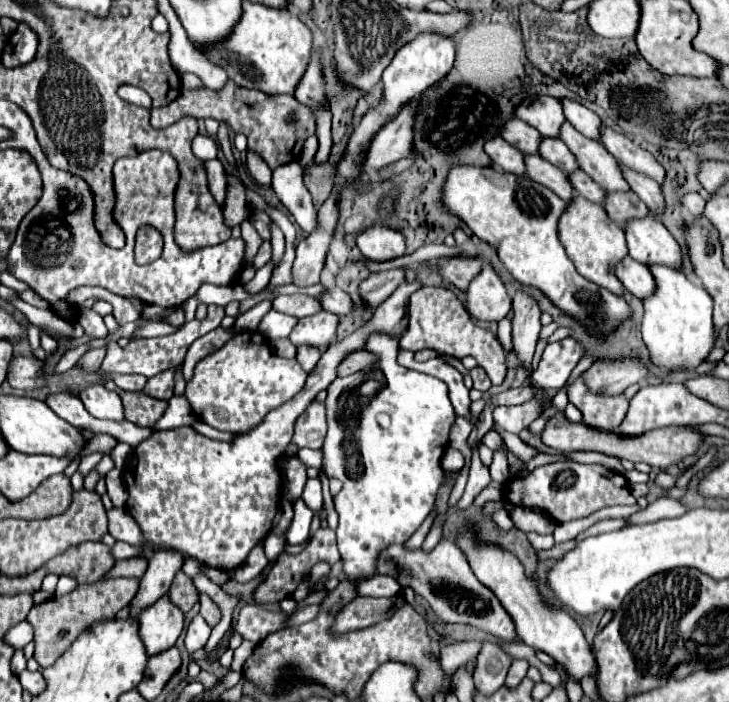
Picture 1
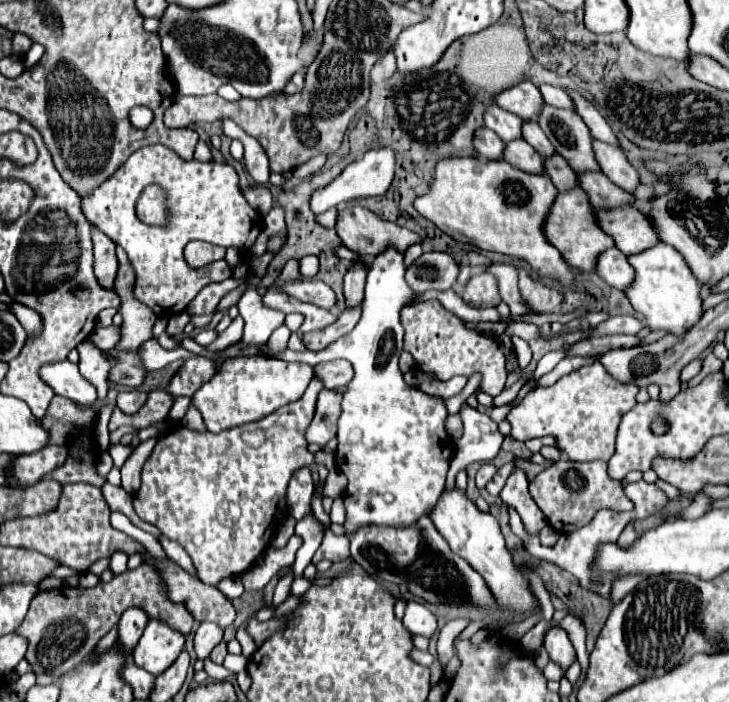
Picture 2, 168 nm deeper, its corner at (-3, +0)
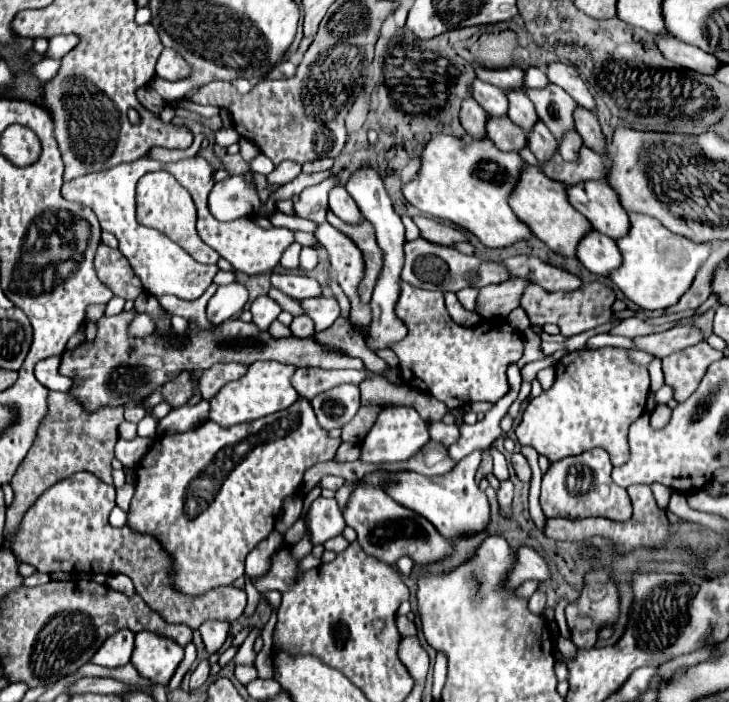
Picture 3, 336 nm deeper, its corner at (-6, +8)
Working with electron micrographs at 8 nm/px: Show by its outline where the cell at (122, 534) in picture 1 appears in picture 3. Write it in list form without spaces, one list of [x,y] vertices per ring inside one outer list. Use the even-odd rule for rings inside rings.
[[[117,574],[115,577],[113,575],[108,576],[106,583],[111,588],[121,591],[129,597],[136,593],[131,579],[124,574]]]

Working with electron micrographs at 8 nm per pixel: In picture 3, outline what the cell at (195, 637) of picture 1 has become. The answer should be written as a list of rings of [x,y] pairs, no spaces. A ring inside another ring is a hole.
[[[205,621],[205,625],[201,625],[199,631],[201,631],[207,653],[215,653],[215,651],[221,649],[221,645],[227,639],[229,623],[225,623],[225,621]]]

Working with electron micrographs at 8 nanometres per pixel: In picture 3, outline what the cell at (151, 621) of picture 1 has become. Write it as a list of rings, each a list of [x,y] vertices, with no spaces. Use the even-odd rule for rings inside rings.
[[[137,633],[135,635],[135,651],[131,657],[131,663],[137,667],[139,675],[151,679],[153,683],[167,685],[171,675],[175,673],[177,665],[183,659],[183,647],[175,641],[169,641],[169,637],[161,637],[159,633]]]

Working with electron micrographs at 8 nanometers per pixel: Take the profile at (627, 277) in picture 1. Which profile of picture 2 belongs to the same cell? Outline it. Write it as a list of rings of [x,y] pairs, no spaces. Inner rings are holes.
[[[616,247],[606,249],[598,255],[596,273],[600,279],[604,279],[610,287],[616,287],[616,289],[624,289],[634,279],[632,265],[628,263],[626,255]]]

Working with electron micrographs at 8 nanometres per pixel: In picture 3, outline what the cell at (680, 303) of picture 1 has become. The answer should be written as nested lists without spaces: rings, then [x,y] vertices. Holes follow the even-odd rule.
[[[629,213],[631,231],[627,237],[617,239],[617,245],[623,255],[623,265],[611,273],[611,281],[631,299],[635,305],[643,309],[665,309],[683,297],[683,293],[691,287],[697,269],[709,257],[709,245],[697,245],[681,235],[665,229],[657,219]]]

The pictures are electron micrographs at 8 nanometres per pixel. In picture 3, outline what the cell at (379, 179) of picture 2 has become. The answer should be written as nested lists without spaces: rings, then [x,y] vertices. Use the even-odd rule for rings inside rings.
[[[337,173],[329,175],[319,185],[303,189],[303,193],[299,195],[299,201],[295,201],[295,213],[299,217],[307,217],[307,219],[311,219],[319,225],[325,223],[327,213],[329,213],[329,203],[327,203],[329,189],[333,189],[333,185],[339,185],[339,175]]]

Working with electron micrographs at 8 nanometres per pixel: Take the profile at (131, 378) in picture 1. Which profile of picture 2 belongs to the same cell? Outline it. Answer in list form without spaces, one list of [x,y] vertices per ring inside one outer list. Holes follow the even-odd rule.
[[[122,391],[118,393],[118,407],[122,409],[122,413],[130,413],[134,415],[146,401],[146,393],[140,391]]]

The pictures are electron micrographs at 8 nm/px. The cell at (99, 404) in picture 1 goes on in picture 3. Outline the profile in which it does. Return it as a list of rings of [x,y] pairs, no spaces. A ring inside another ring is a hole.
[[[47,357],[41,359],[35,365],[35,377],[51,391],[61,391],[61,393],[69,393],[73,389],[73,379],[65,377],[59,373],[59,361],[61,357]]]

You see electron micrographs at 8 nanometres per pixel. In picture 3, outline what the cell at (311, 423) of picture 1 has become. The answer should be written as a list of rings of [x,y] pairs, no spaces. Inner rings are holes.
[[[351,383],[337,385],[329,391],[315,395],[311,405],[315,409],[319,425],[325,431],[341,429],[359,411],[359,387]]]

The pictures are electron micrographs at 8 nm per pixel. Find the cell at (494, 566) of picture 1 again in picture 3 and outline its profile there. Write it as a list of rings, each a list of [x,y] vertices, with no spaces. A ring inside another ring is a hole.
[[[473,451],[457,463],[457,469],[453,469],[453,473],[445,473],[445,477],[421,477],[419,473],[401,471],[401,473],[393,475],[393,479],[385,491],[397,503],[401,503],[401,505],[409,507],[411,511],[429,519],[445,539],[449,539],[449,541],[469,539],[469,537],[483,533],[487,529],[489,517],[491,517],[489,501],[473,479],[475,471],[479,467],[479,461],[481,461],[481,451]]]

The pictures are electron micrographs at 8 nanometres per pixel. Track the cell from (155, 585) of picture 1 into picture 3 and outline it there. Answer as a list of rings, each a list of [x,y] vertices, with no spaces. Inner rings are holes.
[[[119,629],[101,645],[101,649],[93,655],[91,663],[105,665],[105,667],[119,667],[129,663],[129,657],[133,653],[133,641],[135,633],[129,633],[129,629]]]

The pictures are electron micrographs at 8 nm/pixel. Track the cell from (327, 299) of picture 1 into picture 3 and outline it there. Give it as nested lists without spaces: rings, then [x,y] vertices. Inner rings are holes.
[[[273,273],[271,275],[271,285],[285,295],[301,301],[305,297],[319,297],[321,295],[321,285],[317,279],[307,277],[307,275],[293,275],[293,273]]]

